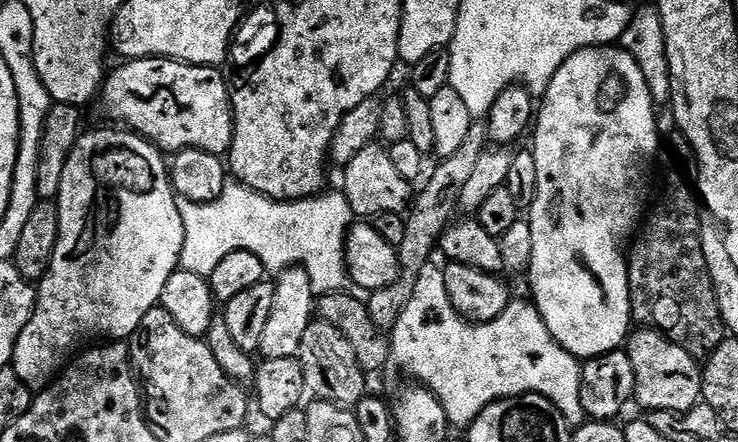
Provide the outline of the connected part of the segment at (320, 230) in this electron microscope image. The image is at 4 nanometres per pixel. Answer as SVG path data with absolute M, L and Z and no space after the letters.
M229 182L214 198L214 202L199 204L189 200L178 199L178 214L182 214L184 241L180 255L180 268L190 274L205 278L212 276L218 262L234 250L246 250L262 262L265 273L279 274L285 268L301 267L308 273L313 293L317 297L331 292L347 291L348 295L367 301L368 292L362 286L352 283L348 277L348 263L344 257L344 242L348 239L348 229L354 223L354 213L343 191L325 191L319 196L308 196L305 200L271 200L268 196L250 190L245 184Z

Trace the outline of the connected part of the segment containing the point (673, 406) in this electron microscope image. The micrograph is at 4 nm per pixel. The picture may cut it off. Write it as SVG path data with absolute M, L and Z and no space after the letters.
M636 331L626 341L628 357L630 362L634 362L635 403L640 403L648 412L689 412L695 408L704 394L704 373L697 357L682 350L682 346L673 340L667 340L660 332Z

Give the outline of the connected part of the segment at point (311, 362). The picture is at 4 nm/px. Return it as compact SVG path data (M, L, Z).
M319 318L302 334L302 346L298 357L304 375L304 386L309 397L325 400L331 404L339 404L345 410L355 409L364 395L369 391L364 367L358 362L358 354L354 354L354 346L346 342L346 334L330 322Z

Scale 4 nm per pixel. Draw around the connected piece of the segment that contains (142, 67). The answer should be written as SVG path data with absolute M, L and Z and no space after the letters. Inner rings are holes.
M153 58L151 60L130 60L121 63L121 68L116 68L107 73L106 79L102 85L102 100L104 96L104 112L109 116L109 121L115 122L117 125L123 126L125 129L137 132L143 136L145 140L152 141L161 152L165 154L175 154L181 152L184 148L197 148L198 150L206 150L210 154L224 158L232 148L232 139L234 138L234 122L232 121L232 103L228 97L229 81L224 80L224 76L220 73L221 69L216 66L205 66L202 64L185 64L183 60L165 60L163 58Z

